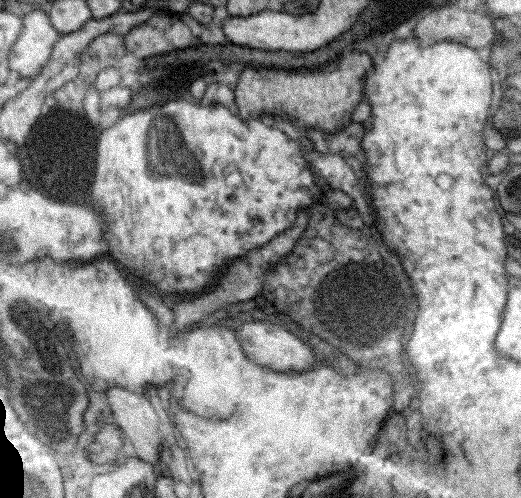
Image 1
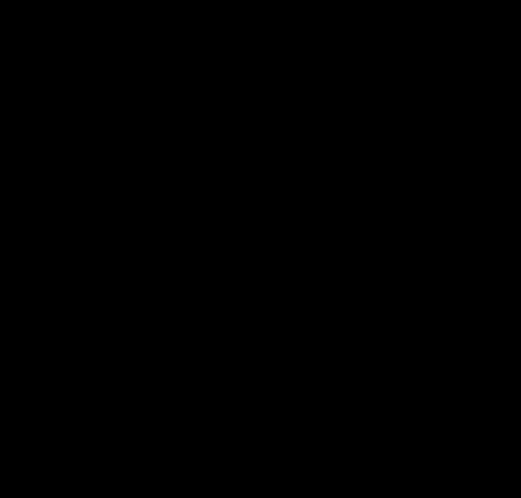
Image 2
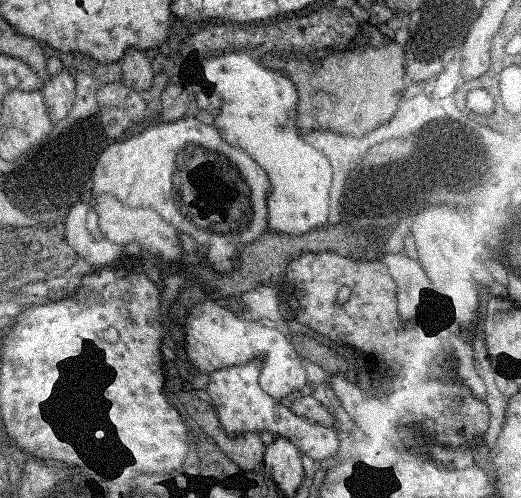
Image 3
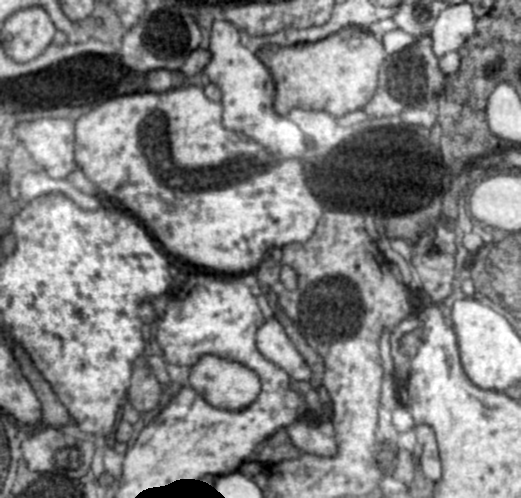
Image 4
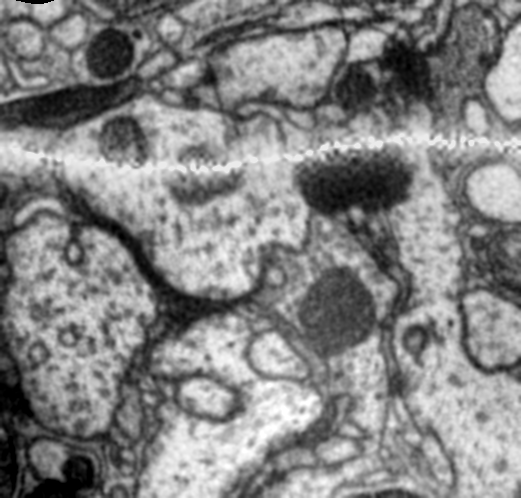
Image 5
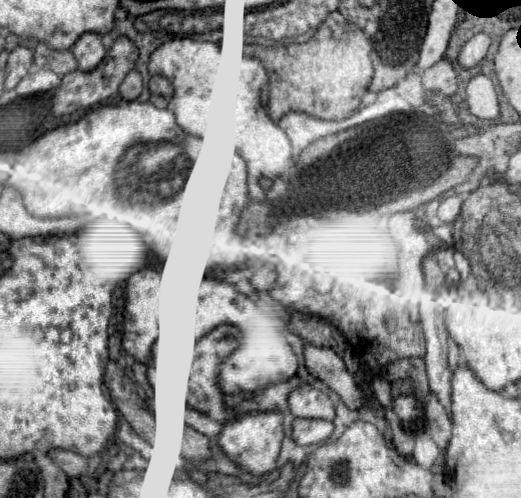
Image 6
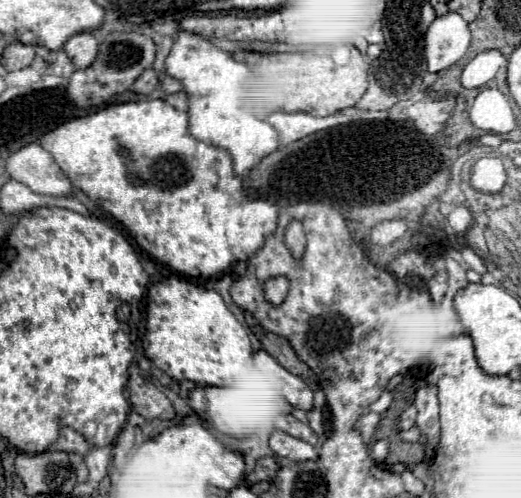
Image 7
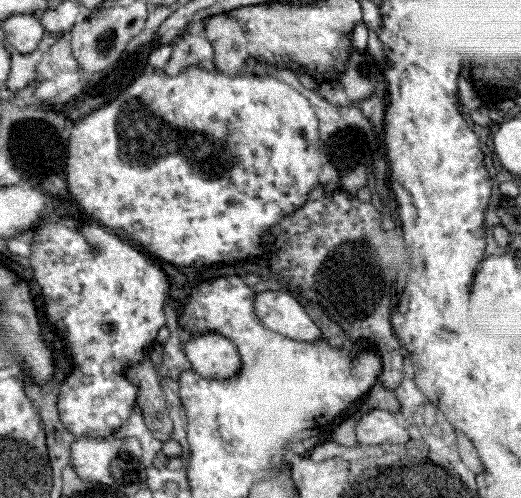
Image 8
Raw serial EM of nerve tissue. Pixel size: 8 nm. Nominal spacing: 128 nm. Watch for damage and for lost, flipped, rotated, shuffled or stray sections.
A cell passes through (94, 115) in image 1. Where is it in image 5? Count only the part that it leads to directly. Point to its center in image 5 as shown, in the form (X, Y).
(23, 82)

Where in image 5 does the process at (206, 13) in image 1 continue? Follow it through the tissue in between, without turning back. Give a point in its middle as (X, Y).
(170, 28)

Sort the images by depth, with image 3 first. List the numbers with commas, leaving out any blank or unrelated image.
3, 6, 7, 4, 5, 8, 1

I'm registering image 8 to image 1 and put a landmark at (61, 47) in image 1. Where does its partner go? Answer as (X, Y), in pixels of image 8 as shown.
(19, 59)

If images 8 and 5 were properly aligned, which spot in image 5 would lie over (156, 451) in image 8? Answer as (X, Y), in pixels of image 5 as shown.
(117, 458)

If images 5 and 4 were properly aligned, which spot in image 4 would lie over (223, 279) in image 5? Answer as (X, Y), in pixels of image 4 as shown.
(230, 255)

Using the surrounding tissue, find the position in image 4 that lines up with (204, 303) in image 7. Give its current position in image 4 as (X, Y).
(230, 294)

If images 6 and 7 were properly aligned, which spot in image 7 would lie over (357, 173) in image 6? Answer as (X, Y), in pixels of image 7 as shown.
(348, 161)

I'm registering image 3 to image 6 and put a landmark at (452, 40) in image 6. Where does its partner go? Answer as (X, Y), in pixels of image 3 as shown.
(488, 46)

